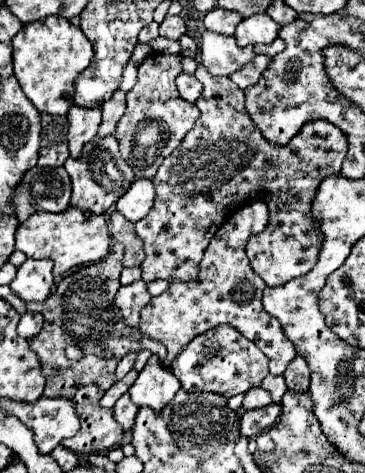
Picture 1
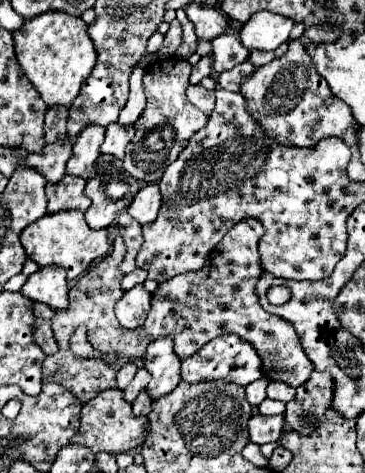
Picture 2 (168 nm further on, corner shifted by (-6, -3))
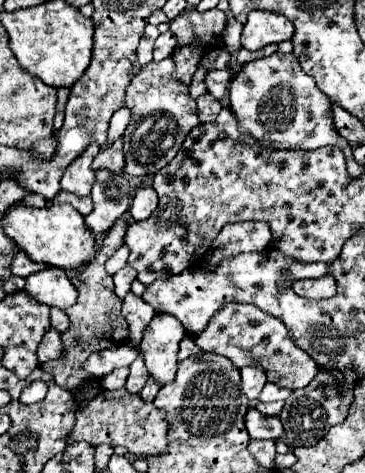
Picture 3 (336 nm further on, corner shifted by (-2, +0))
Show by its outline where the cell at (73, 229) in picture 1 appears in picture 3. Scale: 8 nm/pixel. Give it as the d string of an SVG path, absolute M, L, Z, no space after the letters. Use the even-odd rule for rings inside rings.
M70 204L30 208L14 206L2 218L2 228L18 248L22 248L34 262L76 270L94 256L94 236L84 224L84 216Z

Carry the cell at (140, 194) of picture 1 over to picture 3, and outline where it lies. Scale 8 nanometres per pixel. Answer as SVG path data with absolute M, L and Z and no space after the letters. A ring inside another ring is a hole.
M144 188L136 194L130 208L130 216L134 220L146 220L156 210L156 206L158 206L158 194L154 192L154 188Z

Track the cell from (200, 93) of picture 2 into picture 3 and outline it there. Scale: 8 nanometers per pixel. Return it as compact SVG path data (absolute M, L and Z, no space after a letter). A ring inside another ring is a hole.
M210 94L200 96L196 102L198 102L198 120L200 120L200 124L216 120L218 112L222 110L222 104L214 96L210 96Z

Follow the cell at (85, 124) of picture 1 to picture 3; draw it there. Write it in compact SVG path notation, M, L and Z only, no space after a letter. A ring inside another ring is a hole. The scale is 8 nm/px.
M90 144L90 148L66 168L66 172L60 180L60 188L64 192L72 192L76 196L90 194L90 188L94 186L94 170L92 170L90 164L92 164L92 160L98 152L100 152L100 146Z

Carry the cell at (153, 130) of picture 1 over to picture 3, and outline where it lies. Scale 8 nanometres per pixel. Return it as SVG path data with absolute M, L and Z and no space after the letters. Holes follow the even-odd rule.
M166 58L162 62L150 62L142 68L138 76L134 76L126 90L126 108L132 112L132 120L124 130L124 172L130 176L154 176L178 154L188 132L200 124L196 114L196 102L194 98L190 98L188 86L174 80L172 72L172 58Z

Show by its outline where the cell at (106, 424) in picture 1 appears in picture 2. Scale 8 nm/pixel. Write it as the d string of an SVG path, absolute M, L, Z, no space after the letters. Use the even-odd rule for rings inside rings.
M106 389L106 391L100 391L94 399L90 399L90 403L82 407L80 431L78 435L74 435L72 443L84 445L92 449L94 453L106 451L106 453L118 455L118 453L126 453L142 445L142 441L148 435L148 429L150 429L148 417L136 417L132 413L132 405L122 399L120 389Z

